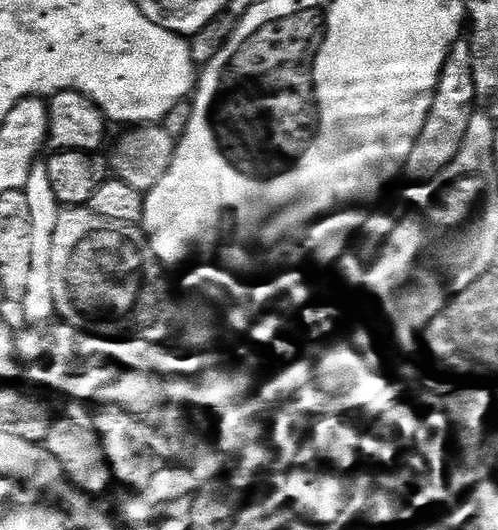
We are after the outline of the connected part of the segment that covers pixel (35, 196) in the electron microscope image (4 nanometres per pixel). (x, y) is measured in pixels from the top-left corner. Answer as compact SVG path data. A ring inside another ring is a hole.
M44 161L33 164L24 193L27 206L31 208L31 274L27 280L27 293L23 293L19 307L29 322L26 324L45 325L55 315L55 296L51 290L51 237L55 237L55 225L59 221L63 205L55 197L55 188L47 177L47 165Z

